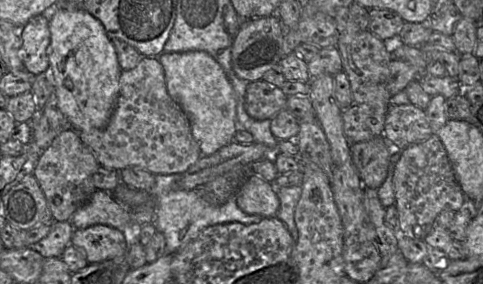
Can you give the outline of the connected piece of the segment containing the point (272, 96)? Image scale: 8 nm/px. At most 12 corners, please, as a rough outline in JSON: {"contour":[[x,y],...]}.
{"contour":[[263,80],[247,85],[244,107],[270,120],[286,108],[281,88]]}

